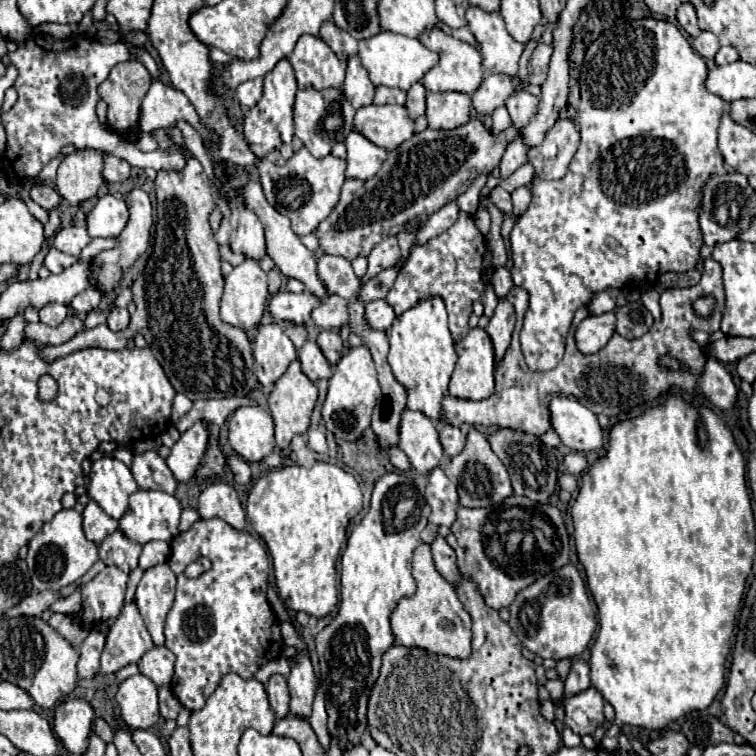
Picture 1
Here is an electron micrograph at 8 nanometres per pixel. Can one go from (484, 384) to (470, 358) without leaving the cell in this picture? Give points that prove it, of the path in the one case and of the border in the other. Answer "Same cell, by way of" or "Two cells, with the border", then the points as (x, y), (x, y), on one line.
Same cell, by way of (480, 370)

